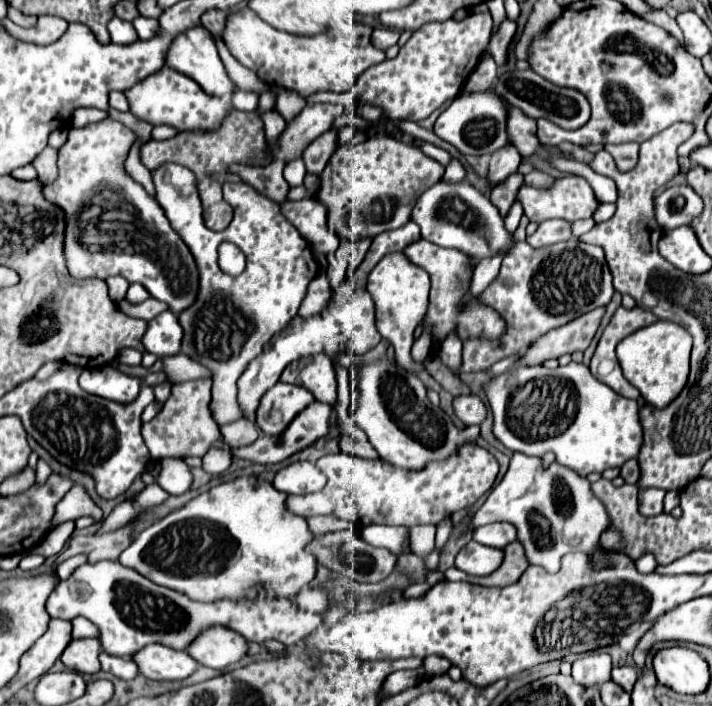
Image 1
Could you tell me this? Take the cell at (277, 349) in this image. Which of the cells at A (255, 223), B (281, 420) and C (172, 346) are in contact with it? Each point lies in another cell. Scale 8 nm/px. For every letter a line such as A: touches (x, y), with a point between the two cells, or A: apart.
A: touches (249, 363)
B: touches (261, 397)
C: apart

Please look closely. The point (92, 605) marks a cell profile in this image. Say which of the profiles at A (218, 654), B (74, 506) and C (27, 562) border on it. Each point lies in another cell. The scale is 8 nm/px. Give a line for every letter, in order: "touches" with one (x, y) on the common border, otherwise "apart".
A: touches (219, 625)
B: apart
C: apart

